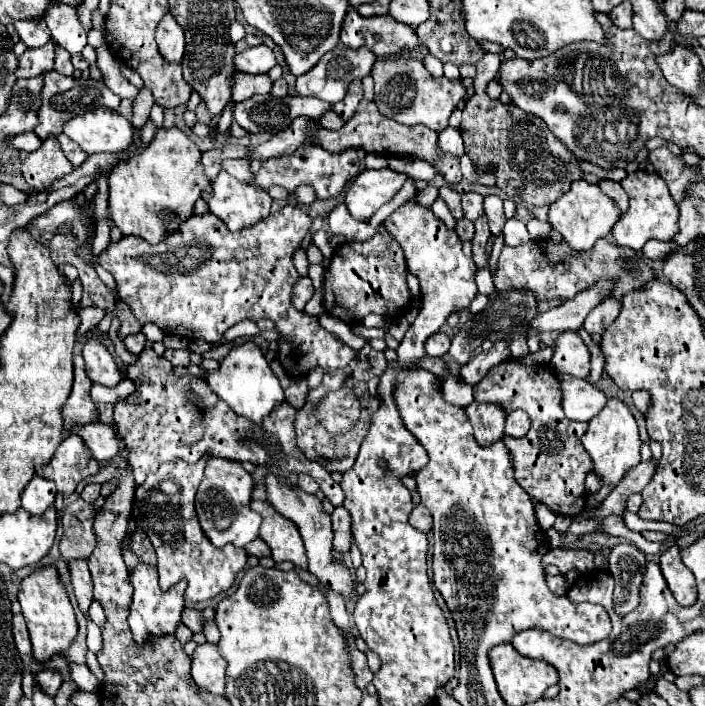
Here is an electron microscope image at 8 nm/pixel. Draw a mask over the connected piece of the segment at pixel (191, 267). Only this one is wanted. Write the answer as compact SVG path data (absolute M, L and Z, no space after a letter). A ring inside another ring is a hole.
M285 205L285 209L279 209L279 211L271 213L267 219L263 219L263 221L257 223L255 227L243 229L241 233L231 233L231 231L227 231L223 225L221 225L221 229L219 229L219 219L215 219L215 215L211 215L211 213L193 215L191 219L187 219L185 223L181 223L181 227L179 227L177 233L169 235L169 237L163 239L163 243L159 243L159 245L149 245L145 239L139 239L139 237L133 237L133 235L131 235L131 237L123 237L119 243L109 243L109 247L99 255L99 263L101 263L101 267L103 267L105 271L109 271L109 273L115 277L117 295L119 295L121 301L125 301L125 303L131 307L131 311L133 311L133 315L137 317L137 321L139 321L141 325L145 325L145 323L155 323L165 335L179 335L179 337L185 337L185 339L201 337L201 339L205 339L207 343L215 343L215 341L219 341L219 339L223 337L223 333L225 333L229 327L233 327L235 323L239 323L239 321L243 321L243 319L251 319L251 321L257 321L257 319L271 319L271 321L275 323L277 333L279 333L279 363L281 363L281 367L283 367L285 373L291 375L291 377L303 377L303 375L309 375L309 371L315 369L315 367L321 367L321 369L325 369L325 371L331 371L331 369L341 369L341 367L349 365L349 363L355 359L355 351L353 351L351 347L347 347L343 341L335 339L329 331L325 331L325 329L319 325L317 317L311 317L311 315L305 315L303 311L297 311L297 309L293 307L293 303L291 303L291 291L293 291L293 285L295 285L297 279L299 279L299 273L297 273L297 269L293 267L293 251L301 245L301 241L305 239L309 227L311 227L311 217L309 217L305 211L301 211L299 207L291 207L291 205Z

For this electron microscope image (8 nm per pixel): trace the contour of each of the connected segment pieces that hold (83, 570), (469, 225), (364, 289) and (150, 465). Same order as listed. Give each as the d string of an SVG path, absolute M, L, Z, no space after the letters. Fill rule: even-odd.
M71 561L69 573L71 573L71 585L73 585L73 593L77 597L79 609L89 619L89 605L93 603L93 585L91 585L91 575L89 575L87 563Z
M464 217L457 221L455 230L462 241L471 241L475 233L473 222Z
M383 223L377 227L375 235L367 241L351 241L337 245L329 267L325 269L325 309L345 323L361 323L365 315L377 313L383 317L399 317L407 311L411 293L405 281L405 257L387 233Z
M151 349L143 351L139 361L127 367L127 377L137 383L137 391L115 405L115 425L125 445L131 447L125 461L129 463L137 485L141 485L145 477L157 471L165 461L181 457L187 463L195 463L201 455L211 453L223 459L269 465L283 469L285 473L309 473L333 505L343 503L343 489L331 479L327 469L309 461L303 451L299 451L295 439L273 439L271 429L259 427L249 419L235 415L229 405L219 401L209 385L199 377L173 375L171 363L155 355Z

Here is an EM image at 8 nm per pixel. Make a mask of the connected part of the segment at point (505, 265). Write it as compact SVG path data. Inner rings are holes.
M545 239L545 241L529 241L519 247L503 245L497 261L497 271L493 275L493 283L497 291L529 287L535 293L537 301L551 301L551 299L565 301L573 299L579 291L589 289L599 279L615 279L617 287L611 293L611 297L621 299L625 293L645 287L655 277L657 277L655 271L647 265L641 253L609 243L607 239L599 239L591 251L583 253L571 251L567 243L555 245L549 239Z

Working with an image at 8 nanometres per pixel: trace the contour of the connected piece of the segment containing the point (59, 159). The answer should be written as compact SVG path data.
M49 137L43 141L43 145L29 153L23 161L23 177L31 185L33 191L47 189L55 179L67 175L73 171L73 165L65 159L59 143L55 137Z

